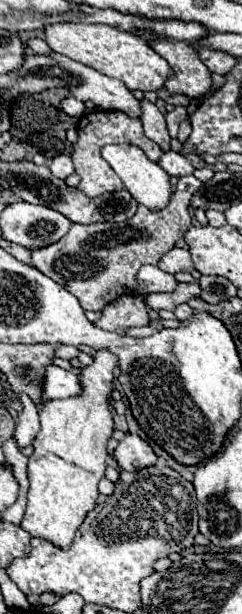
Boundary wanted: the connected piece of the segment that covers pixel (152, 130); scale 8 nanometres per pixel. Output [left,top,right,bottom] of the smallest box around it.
[141,100,171,152]

